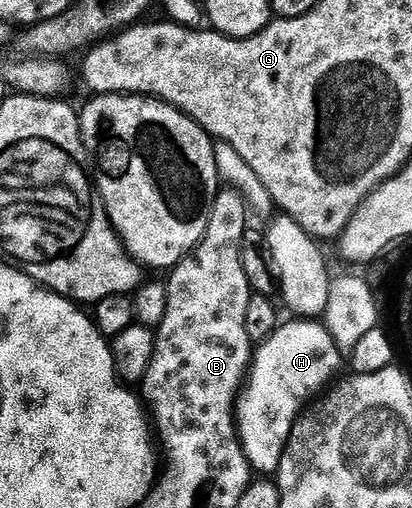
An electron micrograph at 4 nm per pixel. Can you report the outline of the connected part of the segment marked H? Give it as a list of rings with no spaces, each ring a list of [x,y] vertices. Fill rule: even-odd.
[[[292,319],[289,325],[281,324],[272,338],[255,350],[250,378],[238,405],[238,428],[248,461],[257,474],[275,474],[279,470],[286,457],[293,425],[305,406],[333,380],[331,377],[340,360],[340,348],[316,319]]]

